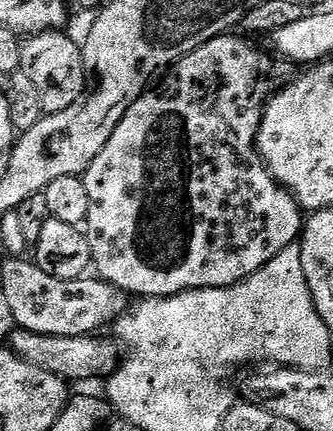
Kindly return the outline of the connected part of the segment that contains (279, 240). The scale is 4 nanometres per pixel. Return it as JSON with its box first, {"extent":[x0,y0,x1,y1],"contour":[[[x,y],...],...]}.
{"extent":[83,32,303,298],"contour":[[[230,32],[227,34],[221,34],[218,38],[212,38],[207,40],[202,46],[196,46],[189,54],[182,54],[180,58],[176,59],[168,67],[165,79],[161,83],[158,81],[153,89],[141,95],[140,98],[136,98],[127,109],[125,109],[125,115],[119,120],[117,127],[111,132],[111,138],[107,140],[107,144],[103,144],[103,150],[99,152],[88,168],[85,169],[84,179],[85,188],[87,190],[87,216],[83,223],[84,233],[89,240],[89,247],[91,248],[91,256],[93,257],[91,266],[95,271],[96,277],[103,279],[105,282],[110,282],[117,290],[124,292],[126,295],[140,296],[141,298],[169,298],[172,294],[182,294],[184,290],[202,290],[203,288],[217,288],[219,286],[234,286],[236,282],[243,282],[245,279],[251,277],[259,268],[263,268],[266,262],[270,262],[275,256],[279,256],[279,252],[283,252],[283,248],[287,248],[291,243],[298,241],[299,235],[303,229],[303,211],[298,206],[297,201],[293,198],[292,194],[285,189],[281,183],[273,179],[273,173],[269,171],[269,167],[261,161],[260,154],[257,153],[257,147],[255,145],[257,140],[257,125],[261,123],[261,112],[265,109],[266,102],[269,101],[271,95],[274,93],[275,85],[273,86],[273,62],[256,46],[253,41],[248,37],[242,36],[237,32]]]}

